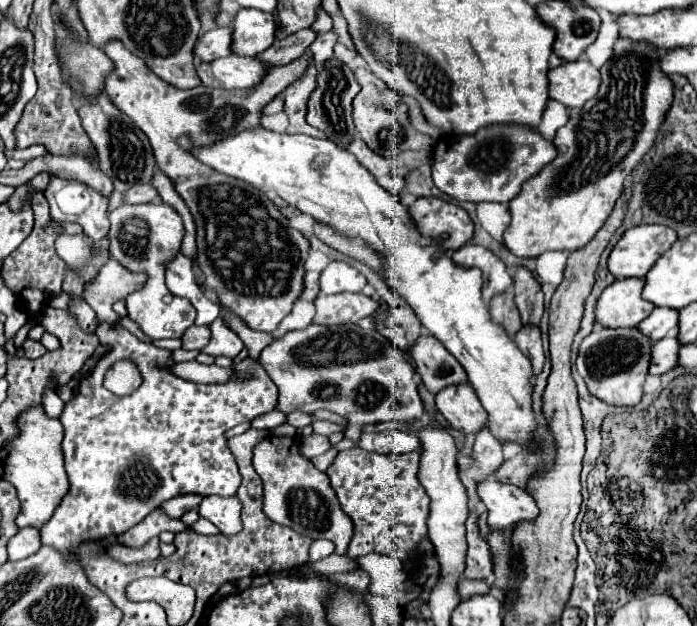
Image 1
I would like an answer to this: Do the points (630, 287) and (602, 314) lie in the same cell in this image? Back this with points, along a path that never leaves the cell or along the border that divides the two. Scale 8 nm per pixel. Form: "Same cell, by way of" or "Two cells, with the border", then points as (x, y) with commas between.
Same cell, by way of (617, 302)

